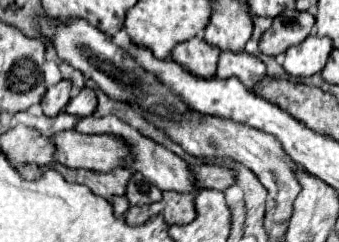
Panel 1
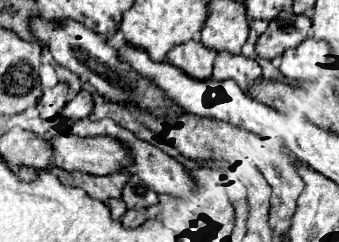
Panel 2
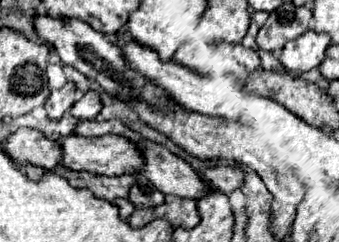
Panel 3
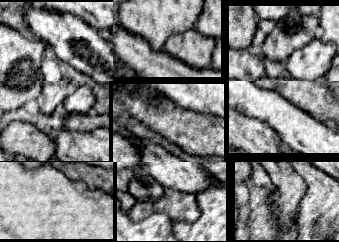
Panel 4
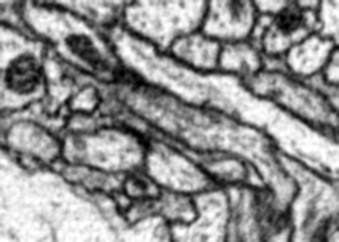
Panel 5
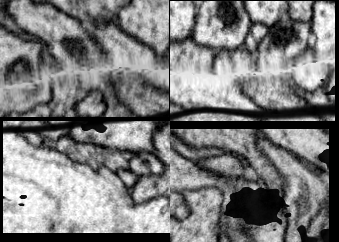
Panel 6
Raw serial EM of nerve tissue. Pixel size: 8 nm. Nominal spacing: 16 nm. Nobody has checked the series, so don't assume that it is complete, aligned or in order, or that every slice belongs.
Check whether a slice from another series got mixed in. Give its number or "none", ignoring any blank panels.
none

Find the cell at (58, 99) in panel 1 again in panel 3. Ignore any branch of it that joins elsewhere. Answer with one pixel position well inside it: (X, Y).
(61, 101)

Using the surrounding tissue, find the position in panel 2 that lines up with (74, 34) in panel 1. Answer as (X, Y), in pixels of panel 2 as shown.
(70, 37)

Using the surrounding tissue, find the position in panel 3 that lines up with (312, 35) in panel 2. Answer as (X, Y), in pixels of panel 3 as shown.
(312, 28)

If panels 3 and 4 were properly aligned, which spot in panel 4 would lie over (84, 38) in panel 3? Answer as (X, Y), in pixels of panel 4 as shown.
(79, 35)

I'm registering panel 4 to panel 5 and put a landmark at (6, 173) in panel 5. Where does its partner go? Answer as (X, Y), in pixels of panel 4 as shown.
(6, 170)

